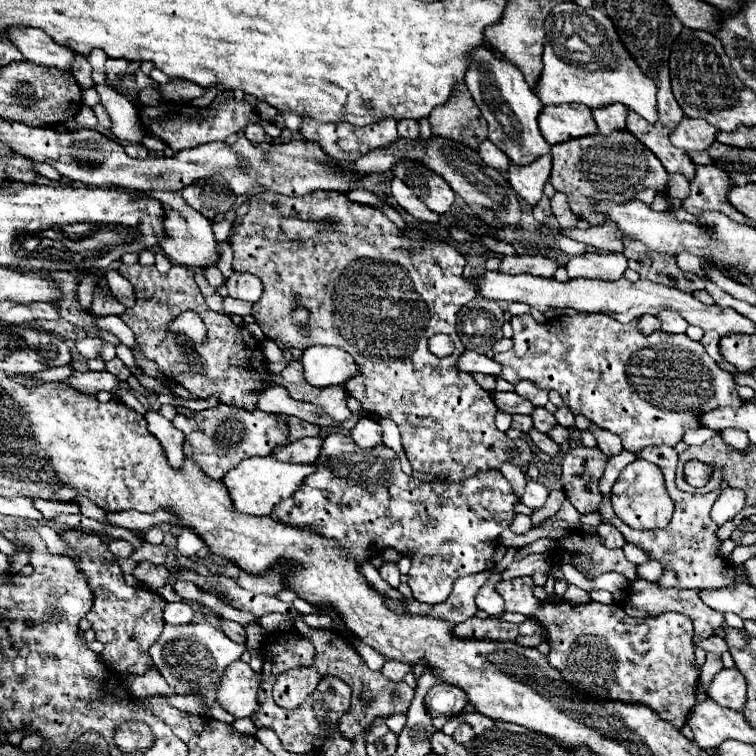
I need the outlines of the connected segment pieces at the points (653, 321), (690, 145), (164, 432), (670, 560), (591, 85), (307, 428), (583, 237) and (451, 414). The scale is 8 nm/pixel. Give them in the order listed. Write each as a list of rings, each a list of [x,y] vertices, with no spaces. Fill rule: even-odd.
[[[651,314],[641,316],[639,318],[639,330],[643,334],[653,334],[655,330],[659,330],[659,318],[657,316],[651,316]]]
[[[683,116],[681,124],[671,132],[671,142],[683,150],[707,150],[715,142],[717,130],[701,118]]]
[[[147,412],[145,414],[147,420],[147,428],[153,436],[157,436],[157,440],[161,442],[165,456],[169,460],[169,464],[173,468],[181,468],[183,466],[183,432],[179,432],[167,418],[163,418],[159,412]]]
[[[649,446],[649,448],[643,448],[643,452],[639,452],[639,454],[623,450],[621,454],[611,456],[609,462],[607,462],[607,480],[601,480],[601,486],[599,486],[601,492],[603,492],[603,504],[599,506],[597,512],[601,512],[603,522],[615,524],[619,528],[619,532],[623,532],[623,536],[625,536],[627,542],[633,542],[633,544],[645,548],[651,554],[653,560],[659,560],[659,562],[663,562],[667,566],[665,574],[659,580],[661,586],[697,588],[697,590],[699,588],[723,588],[723,586],[731,586],[735,582],[735,570],[731,568],[731,564],[727,560],[723,560],[717,554],[717,548],[719,548],[719,542],[715,538],[717,524],[709,516],[711,506],[717,500],[719,492],[687,494],[687,492],[679,490],[675,486],[675,468],[677,468],[677,452],[675,452],[675,448],[669,448],[669,446]],[[637,458],[653,462],[653,464],[657,464],[661,468],[661,472],[665,476],[665,482],[667,482],[667,490],[669,490],[669,494],[671,494],[671,498],[675,502],[673,518],[671,518],[671,522],[663,530],[633,530],[633,528],[627,528],[627,524],[623,524],[619,520],[619,516],[615,516],[615,510],[611,508],[609,494],[611,494],[611,488],[613,488],[615,480],[619,478],[621,470],[629,462],[633,462]]]
[[[561,2],[549,12],[545,20],[543,72],[533,92],[545,106],[579,102],[589,108],[599,108],[619,102],[629,110],[639,112],[651,124],[657,120],[655,82],[629,58],[611,20],[595,6],[581,8],[575,2]]]
[[[283,416],[287,420],[287,428],[289,428],[289,440],[299,440],[299,438],[305,438],[305,436],[319,436],[319,426],[315,424],[309,424],[309,422],[303,422],[295,416]]]
[[[607,222],[603,226],[591,226],[585,232],[577,230],[577,228],[571,228],[571,230],[565,230],[565,234],[569,238],[581,240],[587,246],[593,246],[597,250],[605,250],[605,252],[621,252],[623,250],[621,236],[617,234],[617,230],[611,222]]]
[[[261,192],[261,194],[255,194],[249,198],[249,206],[247,206],[247,212],[243,214],[243,218],[239,220],[237,224],[237,230],[235,230],[235,236],[229,240],[231,246],[233,246],[233,254],[235,254],[235,260],[233,260],[233,270],[235,272],[251,272],[255,274],[257,278],[261,278],[263,282],[263,296],[257,304],[253,304],[253,316],[257,320],[257,324],[261,326],[261,330],[265,332],[265,336],[269,340],[275,340],[279,344],[283,344],[285,348],[299,348],[299,350],[305,350],[307,346],[313,346],[313,344],[325,344],[325,346],[337,346],[337,348],[343,348],[345,352],[349,352],[355,360],[355,364],[359,364],[359,376],[353,376],[351,380],[347,380],[345,384],[345,390],[349,396],[357,398],[363,408],[379,418],[391,418],[399,430],[401,430],[401,438],[403,438],[403,450],[407,454],[407,458],[411,460],[411,466],[413,470],[417,472],[423,472],[423,474],[433,474],[433,476],[441,476],[441,474],[447,474],[443,476],[445,480],[465,480],[469,476],[473,476],[473,472],[479,472],[479,470],[493,470],[493,468],[499,468],[503,462],[511,462],[519,468],[529,468],[529,464],[533,462],[533,450],[529,448],[529,442],[519,438],[519,440],[511,440],[505,432],[497,430],[495,426],[495,414],[497,414],[497,408],[495,408],[495,402],[491,398],[491,392],[483,390],[469,372],[459,372],[457,370],[457,358],[461,356],[461,352],[465,350],[463,348],[463,342],[459,340],[457,336],[457,328],[455,328],[455,320],[457,320],[457,312],[461,310],[461,306],[465,306],[469,300],[473,300],[473,296],[477,294],[473,282],[465,280],[463,278],[463,268],[465,268],[465,258],[449,244],[443,244],[443,242],[425,242],[421,240],[421,234],[417,230],[407,230],[405,236],[401,236],[401,232],[397,230],[397,226],[385,216],[381,214],[377,208],[371,208],[367,204],[359,204],[359,202],[351,202],[343,192],[311,192],[307,196],[299,196],[299,198],[291,198],[291,196],[281,196],[281,194],[273,194],[273,192]],[[281,216],[303,216],[307,220],[331,220],[333,226],[327,228],[325,232],[321,232],[317,238],[313,240],[289,240],[285,234],[281,234],[281,226],[279,226],[279,220]],[[295,306],[307,306],[311,310],[311,320],[307,324],[307,328],[301,328],[297,324],[291,322],[289,318],[289,312],[295,308]],[[433,334],[447,334],[453,338],[455,342],[455,350],[451,356],[447,358],[437,358],[429,346],[427,346],[427,340],[433,336]],[[507,448],[517,448],[519,450],[519,456],[511,458],[507,456]]]

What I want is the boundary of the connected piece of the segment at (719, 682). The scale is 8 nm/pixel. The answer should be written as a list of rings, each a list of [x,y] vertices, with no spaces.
[[[723,668],[709,688],[709,698],[725,708],[741,710],[747,700],[747,682],[737,668]]]

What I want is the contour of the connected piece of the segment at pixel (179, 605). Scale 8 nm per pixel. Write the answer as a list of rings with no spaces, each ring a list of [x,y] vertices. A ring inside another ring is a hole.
[[[173,602],[165,608],[165,622],[167,624],[189,624],[193,620],[193,608],[187,602]]]

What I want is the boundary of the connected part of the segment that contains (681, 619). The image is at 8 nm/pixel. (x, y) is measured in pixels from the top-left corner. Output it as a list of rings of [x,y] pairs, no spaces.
[[[530,576],[502,580],[496,585],[497,592],[505,600],[505,611],[518,612],[535,620],[545,628],[547,642],[551,646],[549,664],[561,672],[561,676],[581,694],[591,698],[605,698],[617,702],[645,704],[659,714],[659,718],[671,722],[677,730],[683,728],[687,714],[697,702],[697,682],[701,676],[701,668],[695,660],[693,648],[693,624],[687,616],[679,612],[665,612],[661,616],[651,618],[631,618],[617,604],[603,606],[599,602],[589,604],[567,604],[567,602],[545,602],[539,604],[533,596],[533,580]]]

